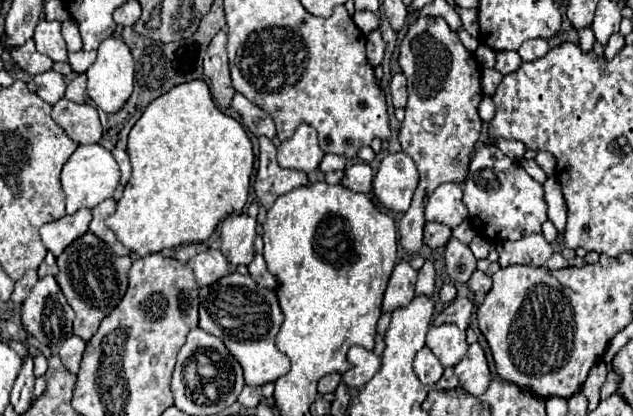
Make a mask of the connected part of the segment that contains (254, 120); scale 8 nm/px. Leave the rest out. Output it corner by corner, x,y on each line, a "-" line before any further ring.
234,94
232,100
232,108
240,114
242,124
254,134
254,136
266,136
266,138
274,138
276,136
276,128
274,128
274,120
256,104
252,104
248,98
244,98
242,94

